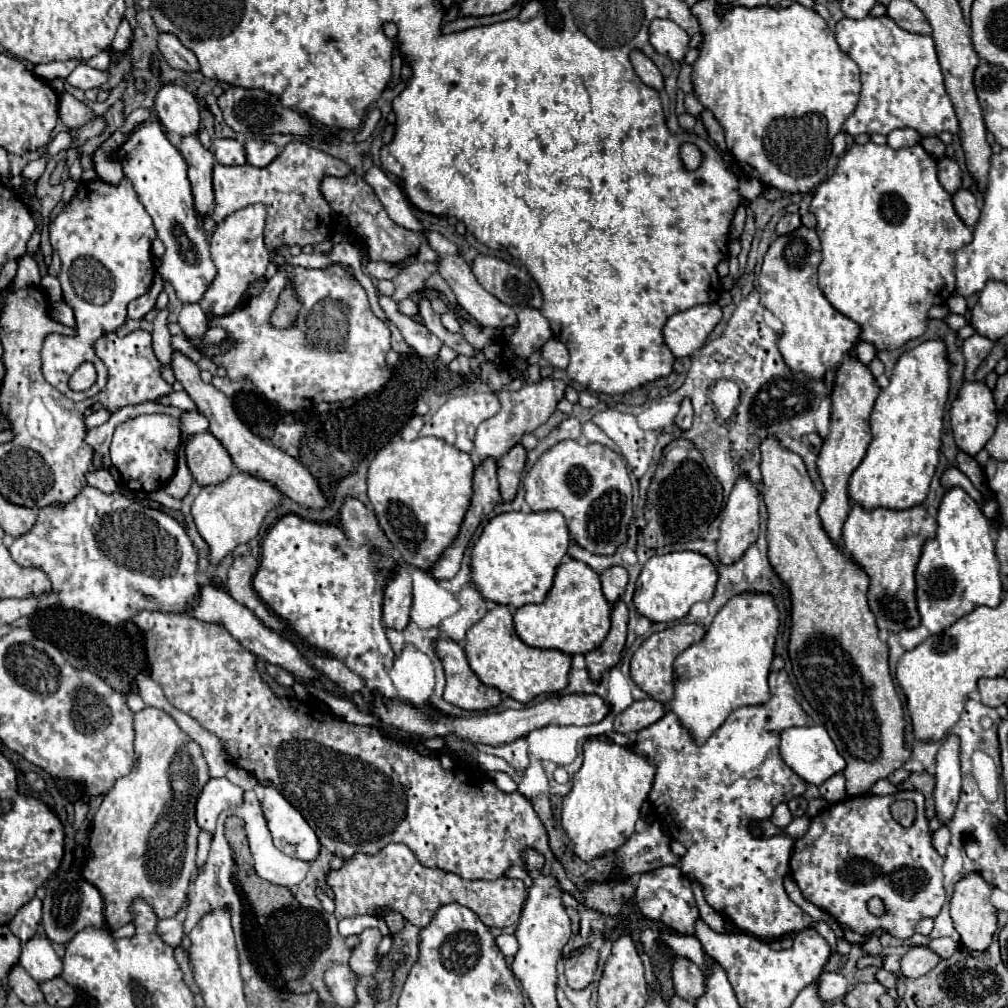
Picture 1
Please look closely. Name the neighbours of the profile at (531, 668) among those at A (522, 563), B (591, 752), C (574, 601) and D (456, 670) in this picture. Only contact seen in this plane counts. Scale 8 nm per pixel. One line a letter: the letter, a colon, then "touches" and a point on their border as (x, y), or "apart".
A: touches (506, 604)
B: apart
C: touches (534, 646)
D: touches (475, 674)

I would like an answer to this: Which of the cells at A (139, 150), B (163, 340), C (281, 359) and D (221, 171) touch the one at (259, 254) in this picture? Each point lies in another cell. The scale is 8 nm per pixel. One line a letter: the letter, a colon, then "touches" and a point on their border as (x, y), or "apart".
A: touches (214, 266)
B: apart
C: touches (230, 311)
D: touches (264, 221)

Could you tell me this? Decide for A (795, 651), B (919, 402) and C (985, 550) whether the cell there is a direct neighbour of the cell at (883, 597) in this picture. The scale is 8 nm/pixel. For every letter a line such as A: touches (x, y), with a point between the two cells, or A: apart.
A: touches (868, 585)
B: touches (886, 508)
C: touches (916, 567)

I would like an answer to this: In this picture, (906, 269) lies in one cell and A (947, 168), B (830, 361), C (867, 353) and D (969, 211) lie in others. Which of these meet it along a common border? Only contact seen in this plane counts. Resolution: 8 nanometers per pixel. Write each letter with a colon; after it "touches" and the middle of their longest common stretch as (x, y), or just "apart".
A: touches (940, 181)
B: touches (824, 294)
C: touches (870, 343)
D: touches (958, 215)

